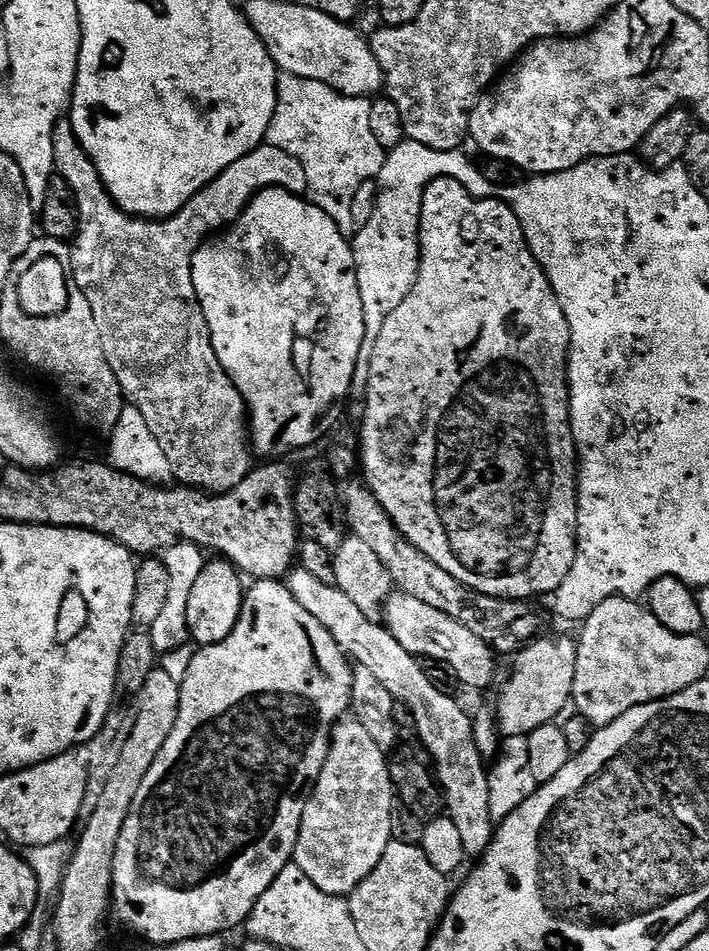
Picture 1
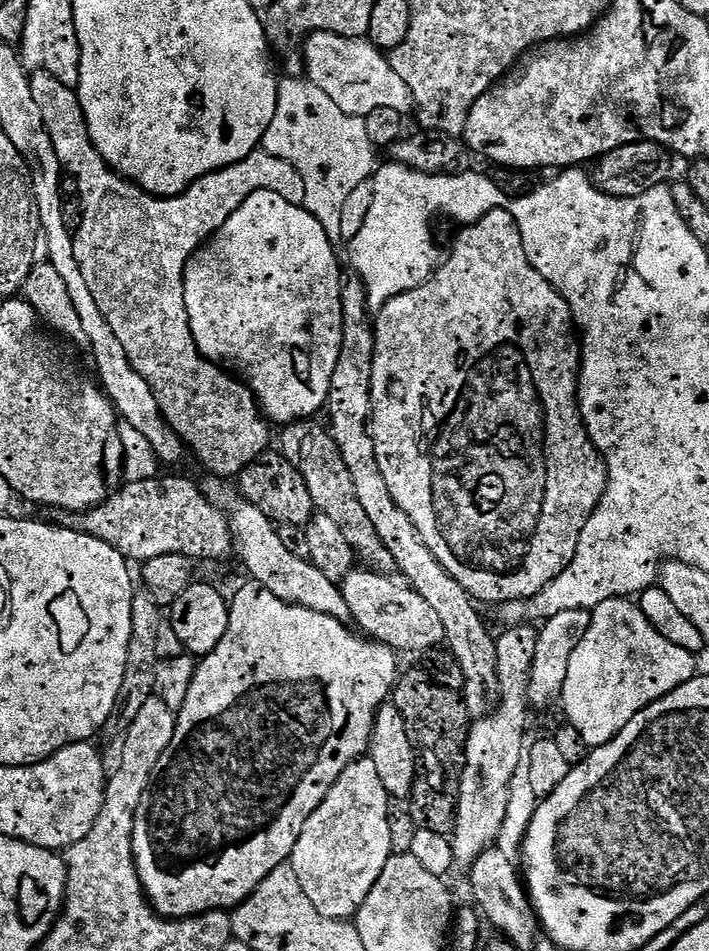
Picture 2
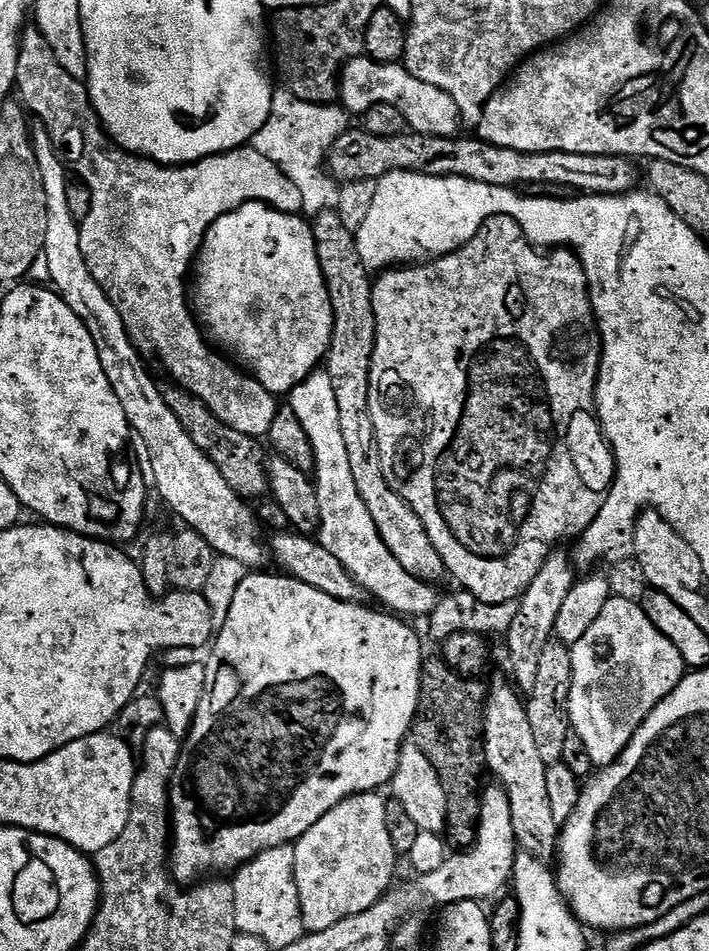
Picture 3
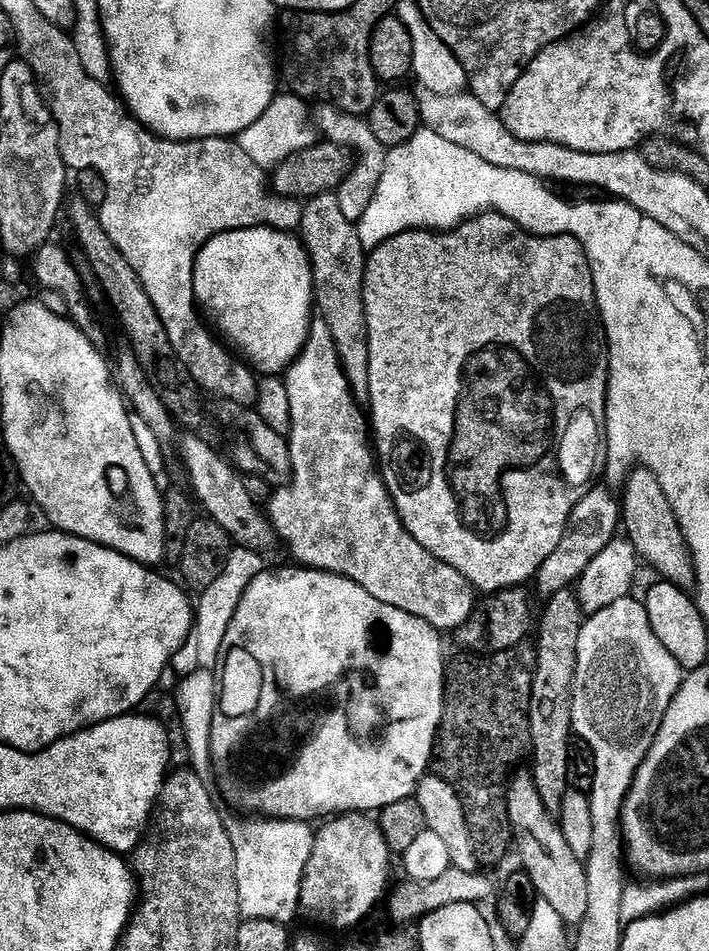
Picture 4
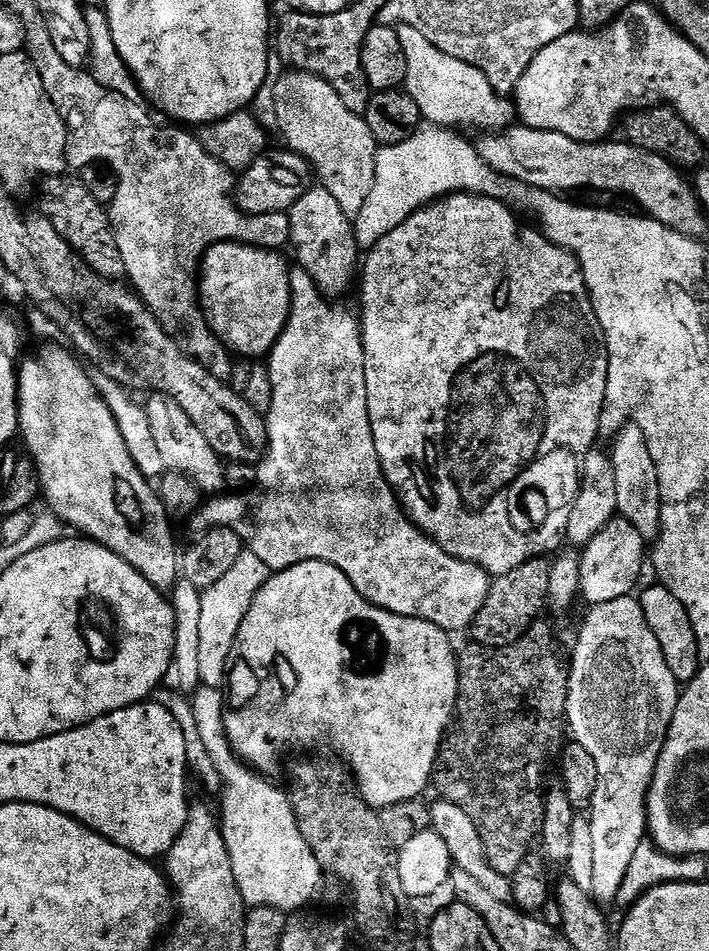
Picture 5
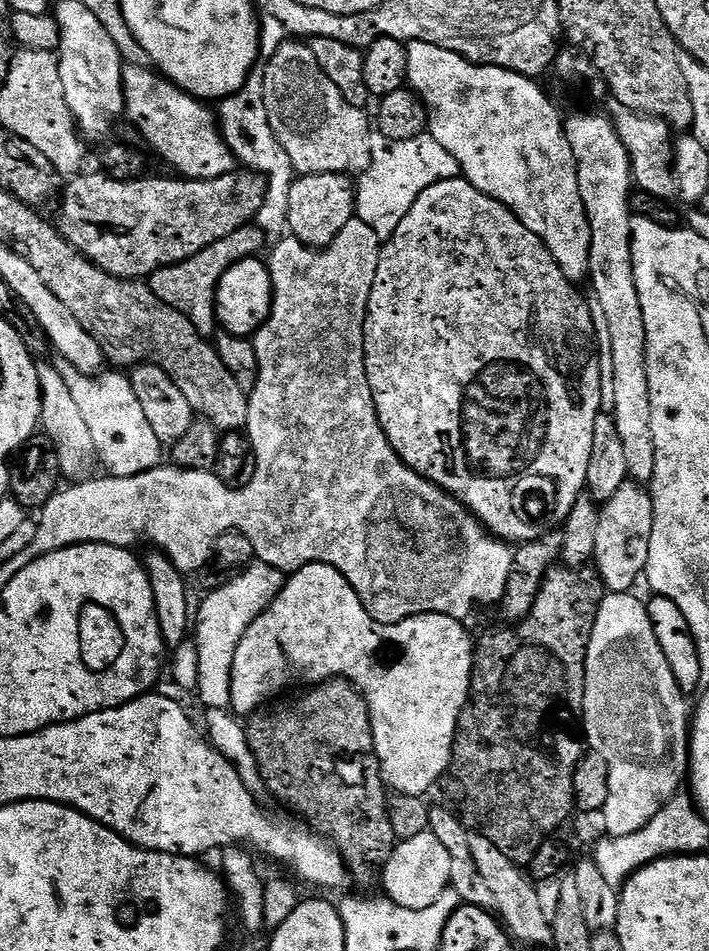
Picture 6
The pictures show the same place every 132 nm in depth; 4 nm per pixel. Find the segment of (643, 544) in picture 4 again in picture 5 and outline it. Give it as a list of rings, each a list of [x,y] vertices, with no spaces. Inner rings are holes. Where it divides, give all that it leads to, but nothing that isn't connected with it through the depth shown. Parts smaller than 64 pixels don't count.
[[[629,422],[616,433],[611,444],[610,455],[614,462],[615,477],[618,478],[618,506],[616,511],[644,536],[645,541],[655,541],[660,534],[664,503],[660,501],[658,466],[654,462],[654,454],[650,452],[646,434],[639,426]]]

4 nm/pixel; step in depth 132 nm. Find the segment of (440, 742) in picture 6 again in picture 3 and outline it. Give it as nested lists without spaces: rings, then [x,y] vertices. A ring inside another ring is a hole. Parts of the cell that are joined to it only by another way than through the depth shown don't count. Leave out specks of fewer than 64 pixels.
[[[256,570],[251,574],[245,575],[242,586],[238,586],[238,594],[234,594],[234,602],[230,602],[230,614],[226,614],[226,622],[215,633],[214,643],[210,648],[212,657],[206,660],[206,686],[202,694],[202,702],[198,706],[198,714],[192,719],[192,729],[188,732],[187,736],[183,737],[180,761],[176,767],[175,774],[172,776],[172,786],[168,794],[168,806],[170,809],[170,867],[173,877],[184,886],[191,886],[209,874],[231,873],[233,870],[243,866],[243,864],[250,863],[258,854],[262,854],[274,846],[282,846],[283,844],[295,845],[320,818],[330,814],[330,810],[334,810],[334,806],[338,806],[347,796],[354,796],[358,792],[375,792],[383,789],[383,784],[384,787],[391,785],[394,774],[398,770],[400,751],[404,743],[409,739],[412,724],[416,720],[416,711],[420,701],[420,672],[424,668],[426,652],[420,649],[420,640],[416,637],[415,630],[408,625],[411,623],[405,622],[399,615],[389,614],[384,610],[375,612],[372,608],[363,608],[363,603],[360,602],[330,598],[330,594],[322,594],[322,590],[314,590],[314,586],[310,586],[301,580],[295,580],[293,576],[287,574],[275,576],[272,572],[264,571]]]

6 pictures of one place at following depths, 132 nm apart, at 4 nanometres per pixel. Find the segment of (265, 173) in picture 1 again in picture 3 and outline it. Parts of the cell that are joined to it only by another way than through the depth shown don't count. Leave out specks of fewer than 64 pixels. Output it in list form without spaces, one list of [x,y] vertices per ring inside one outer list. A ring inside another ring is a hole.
[[[38,30],[25,31],[20,40],[15,91],[18,96],[20,92],[19,99],[25,109],[35,119],[37,116],[40,119],[37,121],[50,134],[50,142],[60,155],[60,161],[84,180],[90,190],[90,214],[85,220],[79,221],[82,258],[86,258],[86,266],[94,282],[104,288],[118,314],[122,314],[122,322],[133,344],[144,354],[156,351],[161,366],[172,375],[169,377],[200,399],[223,424],[247,436],[267,437],[270,422],[274,422],[278,407],[277,397],[266,390],[266,386],[259,384],[256,377],[249,376],[210,347],[190,307],[184,279],[187,276],[189,279],[190,269],[204,242],[204,236],[210,226],[218,222],[218,218],[238,210],[251,200],[269,204],[274,210],[286,214],[303,213],[302,194],[298,186],[294,186],[294,182],[290,182],[290,178],[286,178],[286,174],[282,174],[282,170],[278,170],[278,166],[274,166],[266,154],[251,146],[235,148],[220,156],[207,156],[197,164],[183,166],[156,164],[144,156],[133,156],[131,152],[124,151],[101,127],[100,115],[94,110],[88,96],[87,83],[62,70],[54,58],[54,50],[50,50],[46,38]]]

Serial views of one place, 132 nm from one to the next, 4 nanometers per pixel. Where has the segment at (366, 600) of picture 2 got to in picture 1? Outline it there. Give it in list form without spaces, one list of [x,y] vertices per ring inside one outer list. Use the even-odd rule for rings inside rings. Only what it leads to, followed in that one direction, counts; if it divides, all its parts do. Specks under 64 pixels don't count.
[[[401,592],[388,597],[382,618],[386,629],[400,642],[404,650],[417,658],[436,660],[446,665],[455,674],[457,681],[472,690],[488,687],[496,672],[497,657],[482,638],[471,633],[440,610],[423,605],[418,598],[412,598]]]

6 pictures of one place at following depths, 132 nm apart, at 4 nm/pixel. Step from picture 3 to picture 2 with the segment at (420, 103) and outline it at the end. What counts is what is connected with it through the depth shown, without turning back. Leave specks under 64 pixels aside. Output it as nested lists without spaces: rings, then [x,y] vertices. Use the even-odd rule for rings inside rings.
[[[313,30],[308,33],[302,45],[302,55],[307,79],[311,80],[314,86],[318,86],[318,90],[330,94],[330,98],[334,98],[338,105],[338,110],[342,110],[347,116],[365,117],[370,114],[370,110],[378,110],[382,106],[390,106],[390,110],[402,113],[407,113],[413,107],[412,95],[406,82],[402,82],[402,77],[394,71],[394,66],[390,66],[387,55],[367,38],[339,36],[333,32]]]

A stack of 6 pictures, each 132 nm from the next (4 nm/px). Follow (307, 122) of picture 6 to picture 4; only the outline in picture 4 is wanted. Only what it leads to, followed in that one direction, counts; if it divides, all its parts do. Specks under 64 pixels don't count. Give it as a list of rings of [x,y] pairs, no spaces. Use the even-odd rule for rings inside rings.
[[[327,106],[323,107],[320,112],[318,128],[321,135],[331,144],[342,145],[353,150],[358,156],[362,155],[362,158],[360,159],[359,156],[353,165],[352,173],[340,184],[336,192],[342,214],[345,215],[347,221],[357,224],[373,201],[374,190],[378,190],[378,182],[382,182],[382,170],[386,170],[389,149],[384,148],[382,142],[378,142],[378,138],[374,138],[374,132],[370,130],[365,119],[347,115],[345,112]]]

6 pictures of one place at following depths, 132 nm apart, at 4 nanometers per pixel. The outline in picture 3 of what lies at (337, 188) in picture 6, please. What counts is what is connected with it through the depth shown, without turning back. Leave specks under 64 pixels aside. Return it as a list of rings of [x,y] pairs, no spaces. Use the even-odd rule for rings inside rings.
[[[336,210],[318,213],[311,226],[318,262],[322,266],[334,310],[334,330],[326,357],[326,371],[334,385],[334,398],[338,398],[338,423],[342,426],[342,438],[346,441],[354,486],[358,486],[358,494],[362,494],[362,502],[366,502],[366,510],[370,510],[370,518],[374,518],[374,526],[378,526],[382,542],[386,542],[386,550],[390,550],[390,554],[394,554],[394,558],[398,558],[410,574],[420,580],[437,582],[446,576],[442,554],[434,550],[434,542],[430,542],[426,526],[422,526],[422,518],[418,518],[412,507],[390,486],[382,466],[378,438],[374,434],[374,418],[370,414],[370,366],[376,345],[373,277],[358,254],[355,232],[346,230]]]

